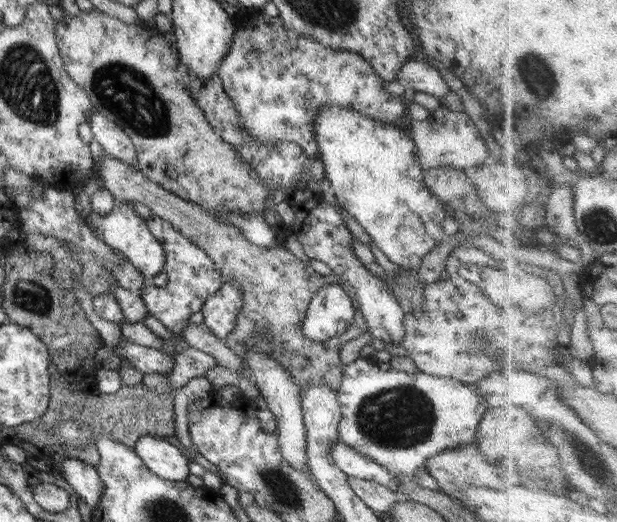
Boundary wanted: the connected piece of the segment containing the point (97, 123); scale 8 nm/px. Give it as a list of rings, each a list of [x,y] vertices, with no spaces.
[[[93,111],[88,115],[88,119],[95,141],[103,147],[106,154],[136,168],[135,146],[129,136],[99,112]]]

